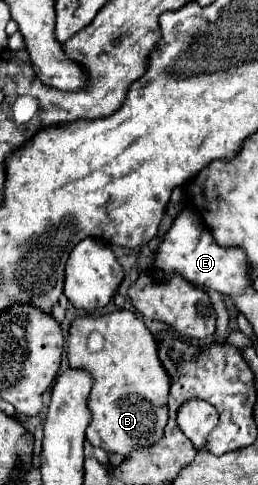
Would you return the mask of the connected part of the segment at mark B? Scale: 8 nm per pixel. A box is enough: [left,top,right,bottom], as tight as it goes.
[68,311,170,457]

